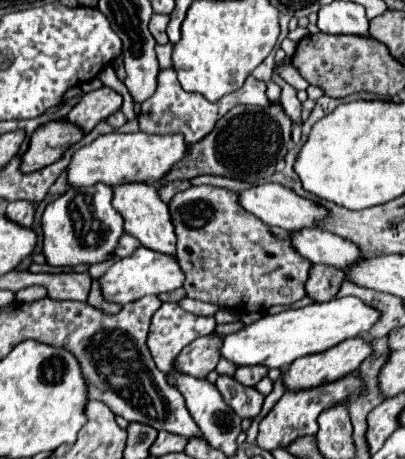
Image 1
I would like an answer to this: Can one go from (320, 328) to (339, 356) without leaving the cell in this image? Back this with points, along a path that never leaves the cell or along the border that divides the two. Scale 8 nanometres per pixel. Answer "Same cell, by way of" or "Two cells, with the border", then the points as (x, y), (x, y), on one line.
Two cells, with the border (283, 370), (288, 369), (299, 358), (308, 357), (311, 354), (324, 353), (325, 350), (333, 349), (333, 346), (347, 341), (349, 338), (367, 337)

